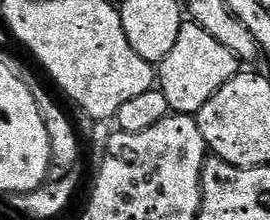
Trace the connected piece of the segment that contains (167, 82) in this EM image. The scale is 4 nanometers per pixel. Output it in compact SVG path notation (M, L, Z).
M186 20L180 28L180 36L176 36L176 44L172 47L172 52L168 52L168 56L164 56L164 60L157 63L156 86L164 92L164 97L168 99L173 113L196 116L200 108L204 108L204 104L208 104L208 100L216 96L216 92L220 92L220 88L224 88L224 84L228 84L228 80L232 80L239 72L240 60L231 50L224 48L224 44L216 40L216 36L208 36L208 32L204 32L204 28L200 28L197 21Z

